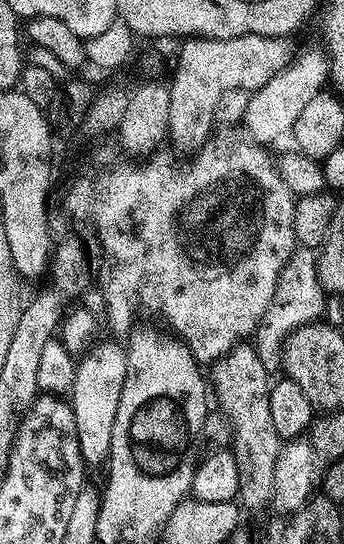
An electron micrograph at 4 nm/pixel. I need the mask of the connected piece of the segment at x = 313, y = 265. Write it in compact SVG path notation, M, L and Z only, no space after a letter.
M296 246L272 291L271 308L263 312L251 339L252 347L269 375L278 372L282 366L282 344L287 336L298 327L316 322L325 309L327 293L320 285L316 252L310 247Z

